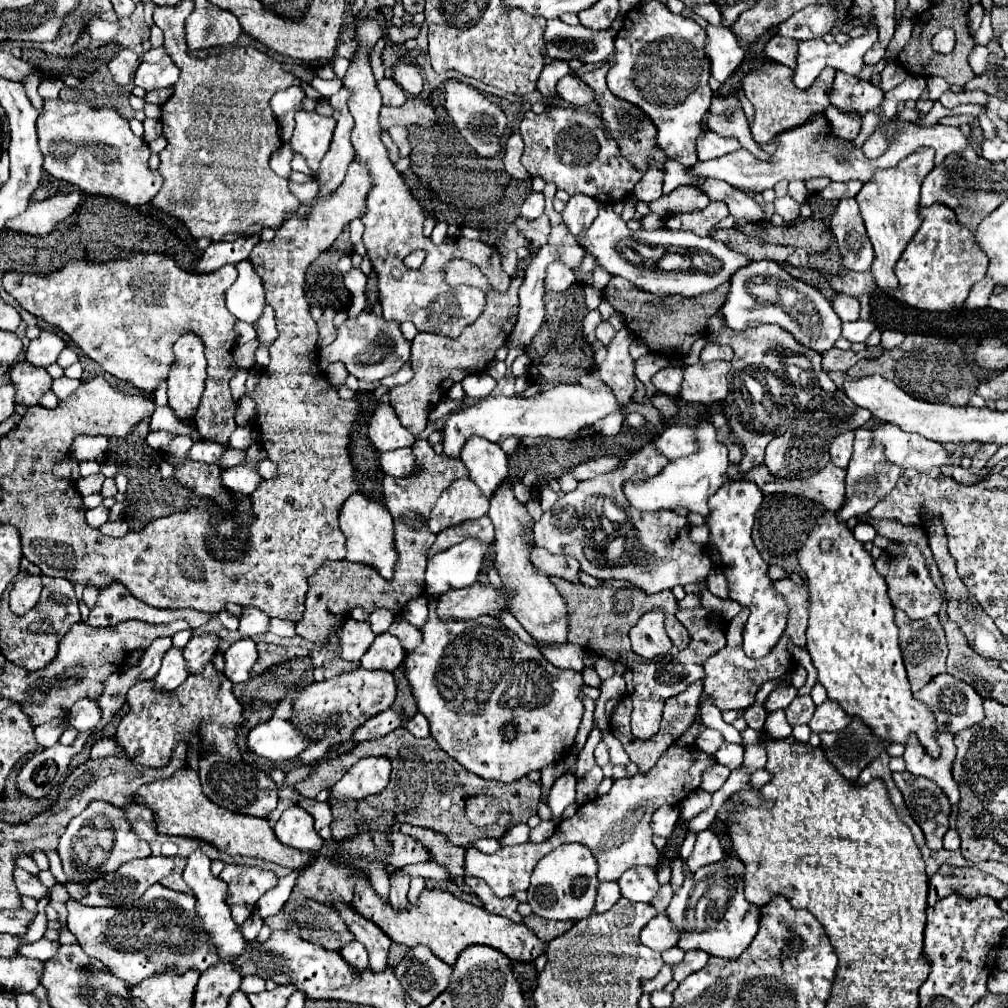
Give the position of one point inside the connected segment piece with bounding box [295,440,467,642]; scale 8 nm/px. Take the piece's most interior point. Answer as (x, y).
(339, 586)

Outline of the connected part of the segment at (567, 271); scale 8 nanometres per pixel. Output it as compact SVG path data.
M553 262L547 268L547 276L545 276L545 292L563 292L567 290L571 284L575 282L575 274L569 266L561 264L561 262Z

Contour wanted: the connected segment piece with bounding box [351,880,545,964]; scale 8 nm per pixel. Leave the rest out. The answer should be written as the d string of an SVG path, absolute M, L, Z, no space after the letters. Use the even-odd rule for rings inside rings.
M359 880L355 886L355 898L351 904L359 914L375 922L393 942L405 944L405 946L425 944L435 956L439 956L447 964L455 964L457 954L471 944L487 944L501 950L511 960L525 960L525 962L535 960L545 950L545 942L539 940L525 924L515 924L507 920L505 916L489 914L487 910L467 904L443 890L425 890L421 894L419 904L409 904L407 910L395 912L391 904L381 902L381 898L375 894L371 884L367 884L365 880Z

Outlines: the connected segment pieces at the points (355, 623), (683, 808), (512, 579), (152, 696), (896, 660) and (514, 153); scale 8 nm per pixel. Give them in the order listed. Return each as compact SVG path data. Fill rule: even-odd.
M347 618L343 628L339 630L339 638L341 638L341 648L343 648L341 658L359 660L371 646L371 642L375 640L375 632L371 630L369 622L359 622L359 620Z
M695 790L679 804L679 818L683 822L689 822L691 818L695 818L701 810L709 806L711 806L711 794L707 794L705 790Z
M505 484L497 490L497 494L491 498L491 506L487 516L491 518L495 526L495 568L501 578L503 588L509 592L509 612L525 626L525 630L541 644L553 644L553 642L567 642L567 618L565 618L565 602L559 596L557 588L549 582L549 578L537 568L533 568L529 560L531 548L525 546L521 538L521 526L529 524L531 518L527 516L527 510L517 502L513 496L513 486Z
M211 662L205 664L197 676L189 676L185 684L173 692L161 692L155 688L153 680L141 680L127 692L129 712L121 718L115 738L127 750L127 754L143 766L165 766L177 738L185 738L185 742L199 748L201 754L219 752L239 760L241 756L235 742L235 728L243 722L243 716L231 688L231 680Z
M825 510L817 524L813 524L807 542L797 552L801 570L807 574L809 586L809 626L807 626L807 652L811 654L813 666L819 672L819 684L825 686L829 700L835 700L847 714L859 716L871 730L889 742L905 744L909 732L915 732L921 744L931 756L939 756L939 746L935 742L935 716L919 700L913 698L901 650L897 644L897 626L893 622L893 604L887 596L887 584L879 576L871 554L863 548L863 542L853 538L849 526L837 520L837 514ZM829 540L831 548L823 550L821 542Z
M511 134L511 138L507 140L507 146L505 146L505 156L503 156L505 170L515 180L529 180L531 176L529 176L529 172L525 172L525 168L521 164L521 152L523 152L521 136Z

